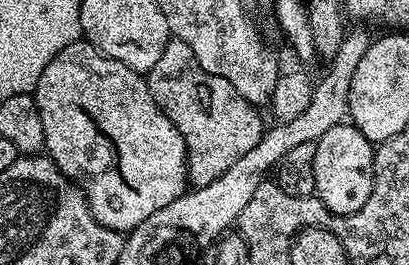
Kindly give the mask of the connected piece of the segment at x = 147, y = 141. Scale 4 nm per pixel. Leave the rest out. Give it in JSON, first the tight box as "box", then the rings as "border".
{"box":[33,40,189,232],"border":[[[80,40],[69,44],[64,50],[57,52],[57,56],[53,56],[53,60],[49,60],[45,72],[41,72],[41,76],[37,80],[33,97],[37,104],[37,112],[41,112],[41,125],[45,128],[46,157],[52,158],[57,163],[59,171],[66,178],[81,184],[83,193],[87,195],[87,203],[91,209],[91,215],[103,226],[107,226],[110,230],[130,232],[135,226],[141,224],[143,220],[153,215],[153,212],[164,208],[165,205],[172,204],[173,200],[177,200],[177,196],[187,193],[189,189],[187,139],[175,127],[173,120],[169,120],[169,116],[165,116],[163,109],[157,105],[154,96],[151,95],[151,90],[147,87],[147,79],[140,71],[121,64],[121,60],[113,60],[109,56],[105,56],[90,42]]]}

